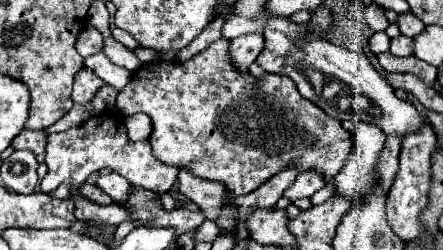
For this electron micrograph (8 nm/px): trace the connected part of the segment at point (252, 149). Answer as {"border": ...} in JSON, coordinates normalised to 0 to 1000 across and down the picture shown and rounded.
{"border":[[[494,156],[476,172],[463,204],[445,212],[418,252],[332,252],[318,260],[314,284],[300,292],[300,316],[269,364],[260,428],[278,460],[327,452],[345,484],[345,532],[336,548],[345,620],[395,668],[427,668],[445,708],[431,708],[422,676],[404,684],[404,764],[445,812],[463,868],[485,884],[494,860],[494,828],[503,820],[508,748],[530,780],[553,780],[580,756],[589,732],[630,692],[643,660],[666,660],[675,684],[684,676],[720,676],[734,700],[734,724],[747,732],[747,708],[770,676],[774,644],[801,588],[792,564],[792,532],[770,508],[761,476],[747,476],[716,420],[684,396],[652,308],[598,292],[594,316],[571,316],[567,300],[540,300],[512,212],[517,164]]]}

